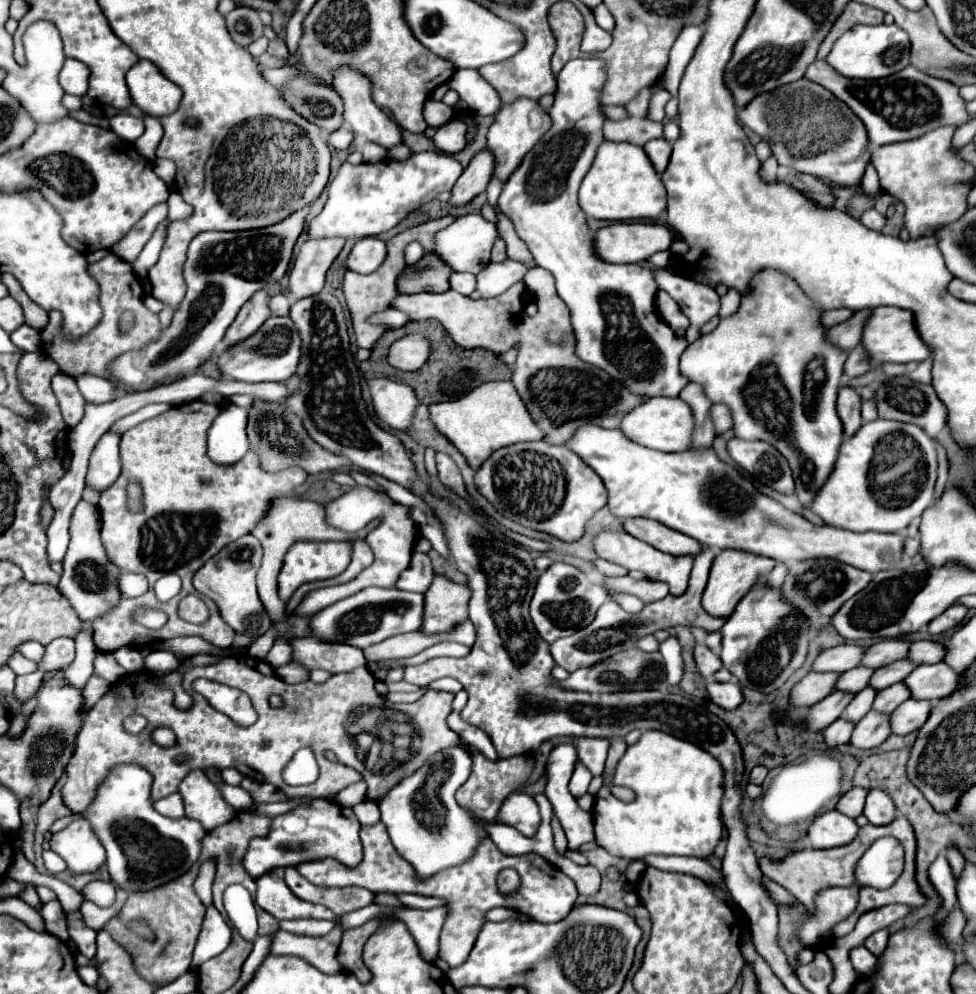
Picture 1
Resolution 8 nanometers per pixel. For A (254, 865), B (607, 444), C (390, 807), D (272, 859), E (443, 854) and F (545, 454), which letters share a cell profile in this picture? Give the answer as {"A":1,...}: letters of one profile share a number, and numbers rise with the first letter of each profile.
{"A":1,"B":2,"C":3,"D":1,"E":3,"F":4}

